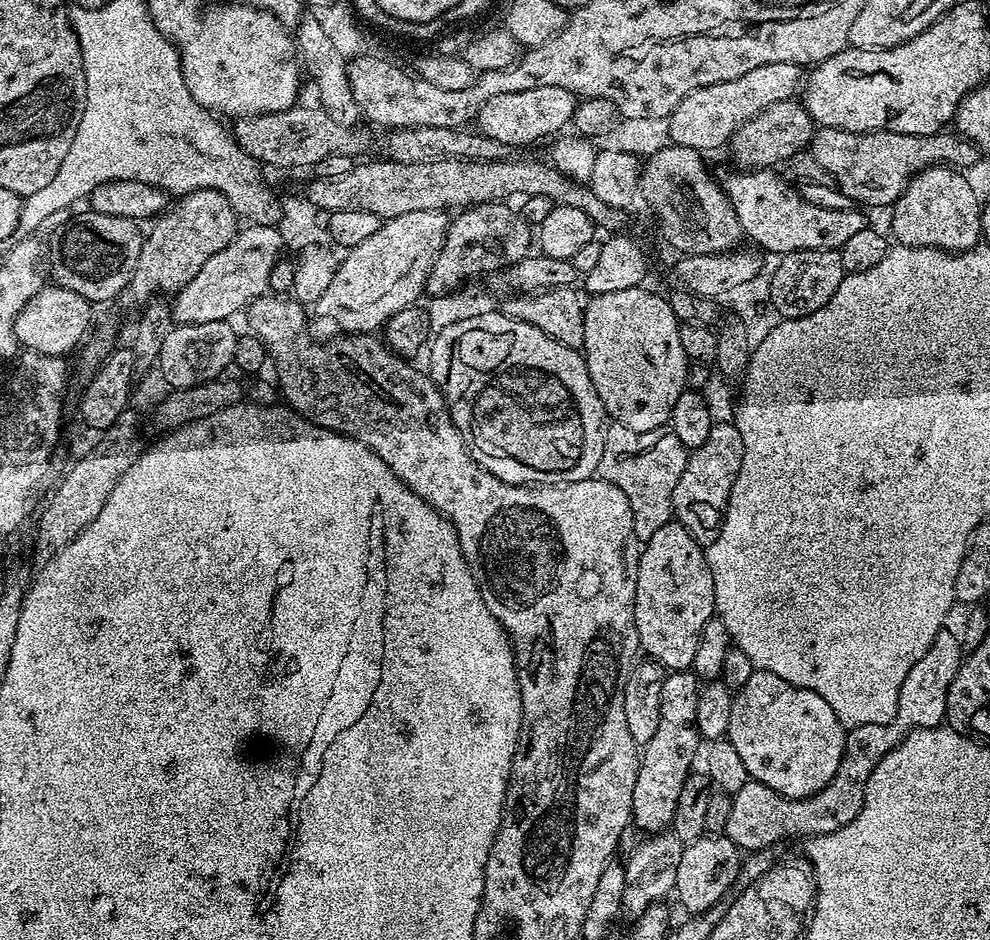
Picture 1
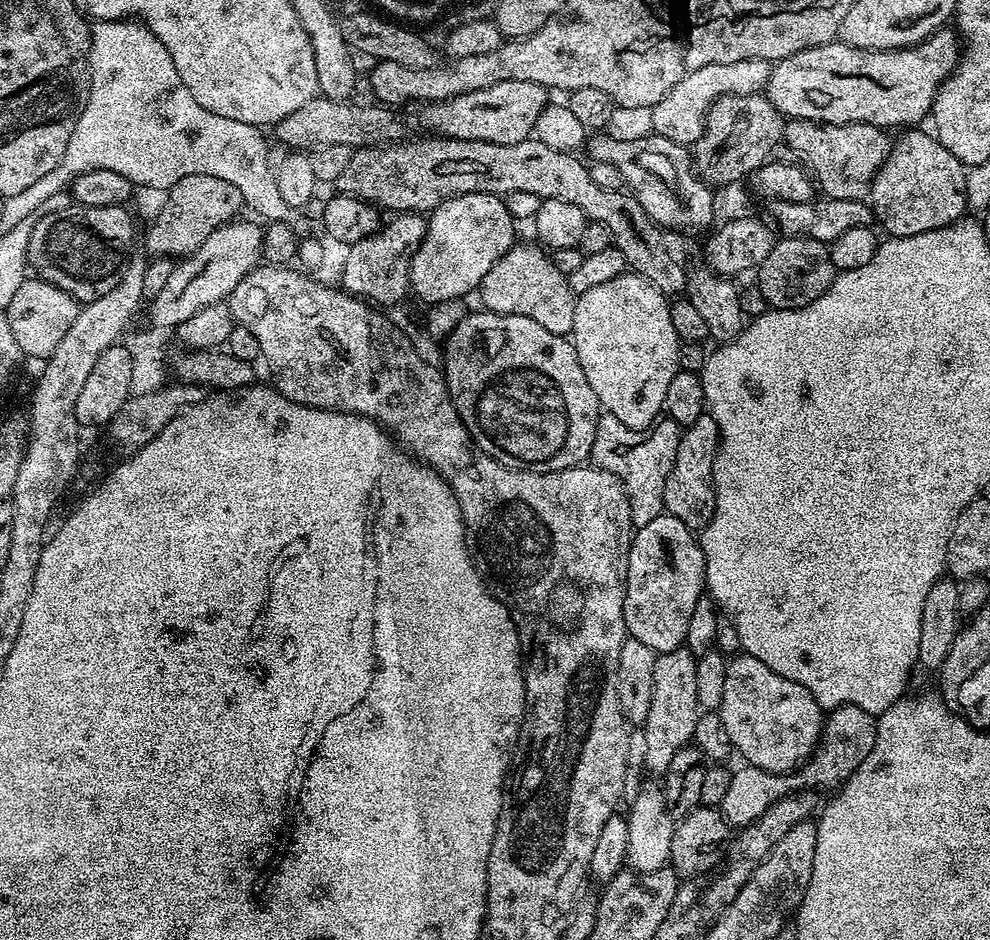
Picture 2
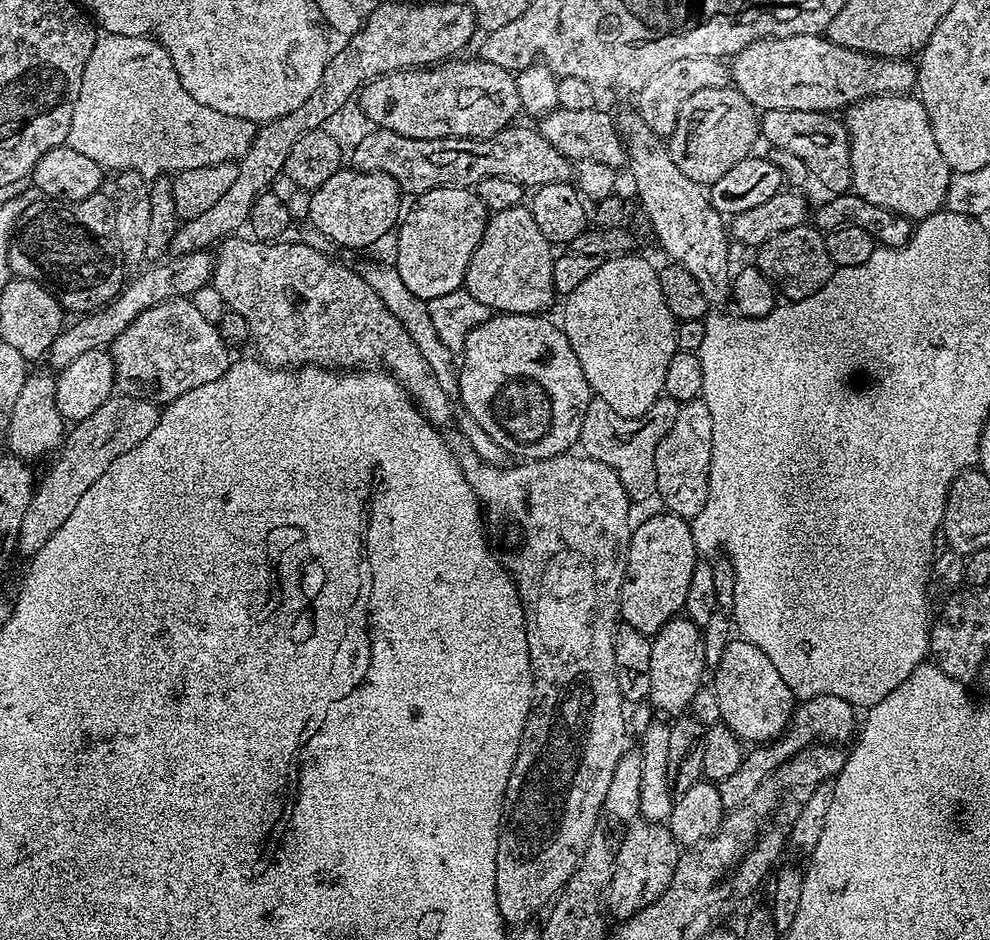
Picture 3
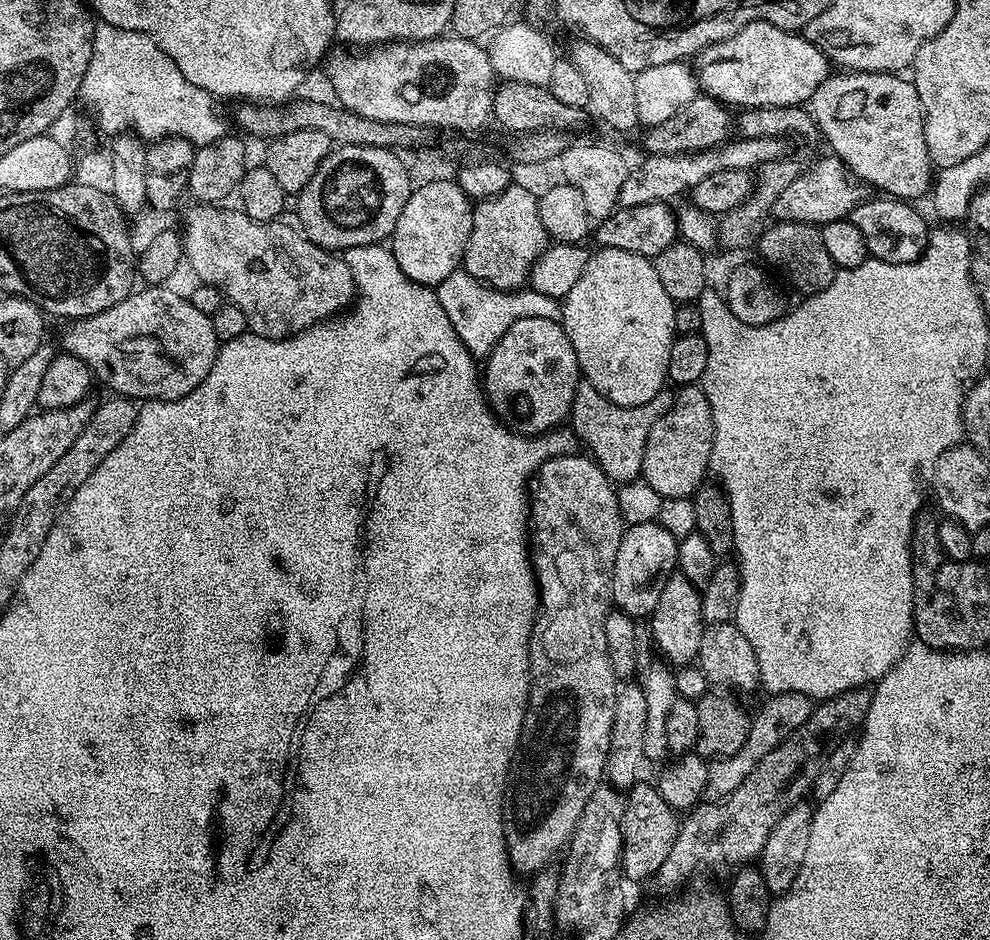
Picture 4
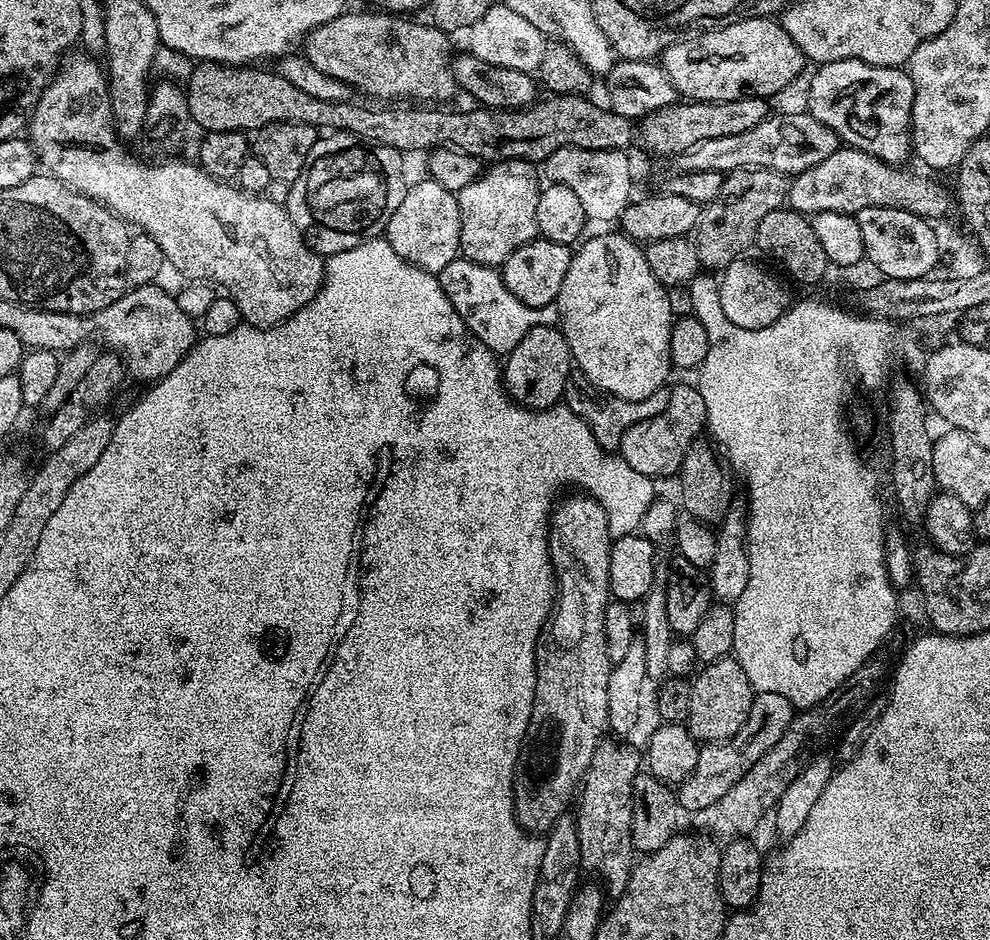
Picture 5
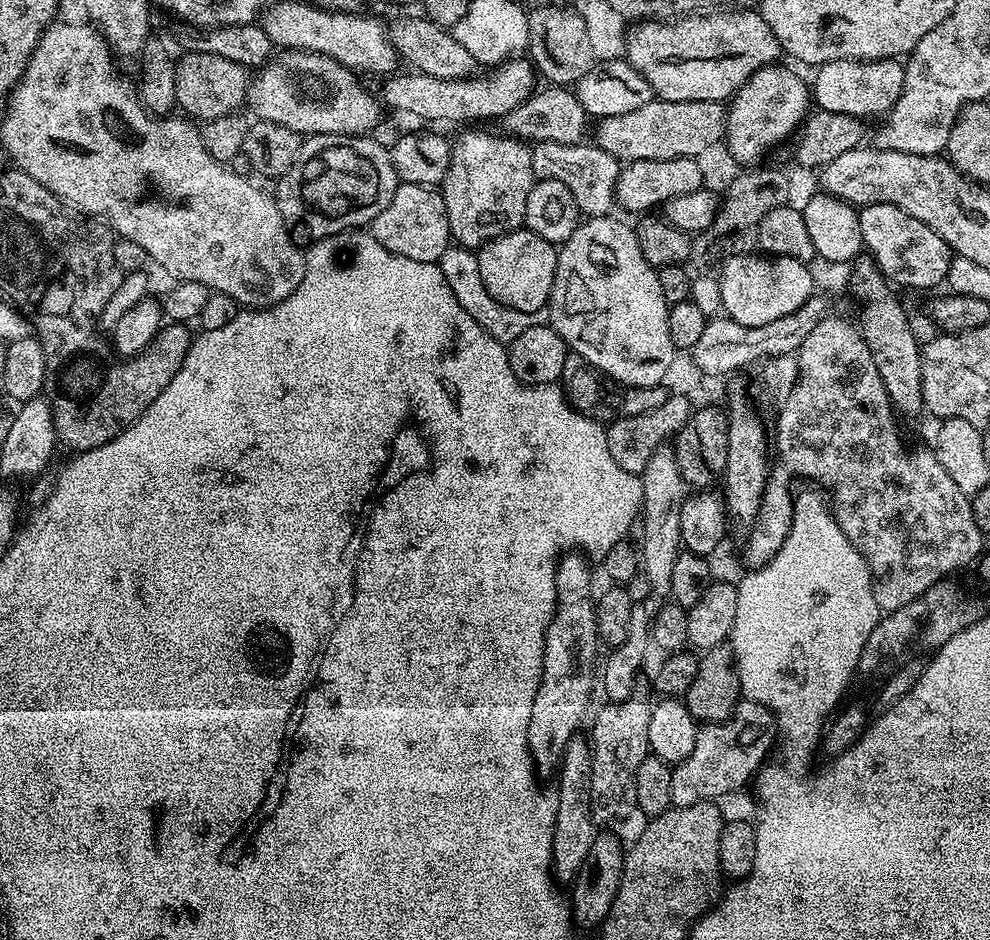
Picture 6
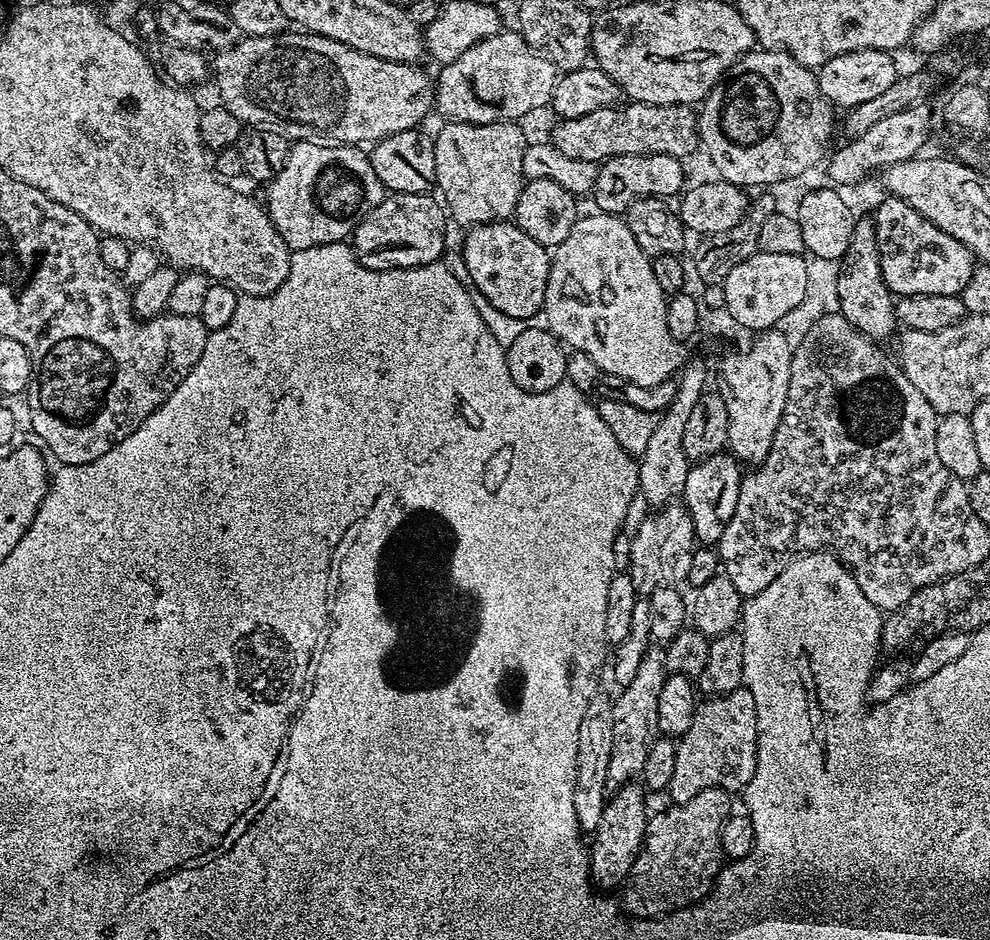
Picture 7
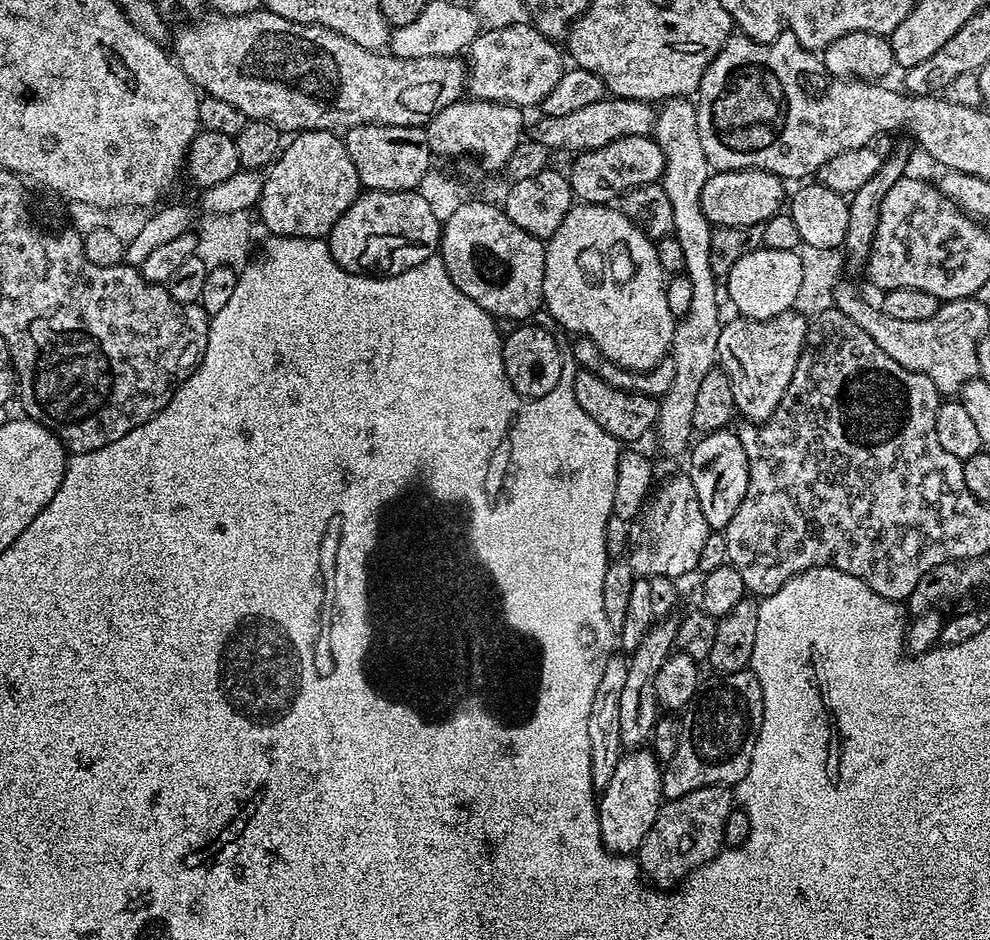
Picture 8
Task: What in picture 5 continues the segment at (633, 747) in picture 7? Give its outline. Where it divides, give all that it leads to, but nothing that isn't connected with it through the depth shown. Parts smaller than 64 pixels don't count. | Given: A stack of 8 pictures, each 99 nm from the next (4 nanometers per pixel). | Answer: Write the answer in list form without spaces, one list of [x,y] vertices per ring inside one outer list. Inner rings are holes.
[[[608,738],[596,748],[594,758],[590,762],[588,772],[584,775],[582,787],[578,792],[578,803],[574,808],[578,846],[582,850],[582,868],[585,873],[593,872],[595,879],[602,885],[609,897],[615,898],[626,890],[626,882],[632,873],[634,863],[634,849],[632,846],[632,807],[634,806],[634,778],[641,771],[642,760],[636,757],[632,748],[627,748],[627,743],[617,742]]]

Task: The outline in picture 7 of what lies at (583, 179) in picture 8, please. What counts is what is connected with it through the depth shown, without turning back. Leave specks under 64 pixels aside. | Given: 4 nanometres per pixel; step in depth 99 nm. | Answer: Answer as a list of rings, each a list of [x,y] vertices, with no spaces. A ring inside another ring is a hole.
[[[666,154],[615,156],[599,165],[596,184],[590,193],[591,199],[596,199],[596,204],[600,207],[597,209],[601,213],[624,214],[634,202],[647,196],[675,197],[685,187],[684,168],[680,164],[683,164],[681,157]]]

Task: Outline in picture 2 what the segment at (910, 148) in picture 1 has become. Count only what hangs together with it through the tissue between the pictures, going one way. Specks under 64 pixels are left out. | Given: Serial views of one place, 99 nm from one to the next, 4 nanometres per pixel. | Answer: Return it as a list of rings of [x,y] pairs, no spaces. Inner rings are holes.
[[[789,119],[784,125],[783,143],[801,156],[818,181],[819,191],[830,200],[864,200],[892,149],[889,133],[876,124],[819,124],[817,120]]]

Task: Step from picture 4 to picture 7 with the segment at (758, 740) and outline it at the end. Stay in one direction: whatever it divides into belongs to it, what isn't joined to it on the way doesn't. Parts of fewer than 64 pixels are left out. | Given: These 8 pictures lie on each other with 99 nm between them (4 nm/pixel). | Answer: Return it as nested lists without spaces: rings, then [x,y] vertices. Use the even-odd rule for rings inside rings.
[[[746,687],[713,695],[697,703],[690,730],[679,737],[674,774],[666,789],[672,804],[690,802],[694,794],[707,788],[723,788],[729,794],[739,793],[756,773],[756,707],[752,691]]]

